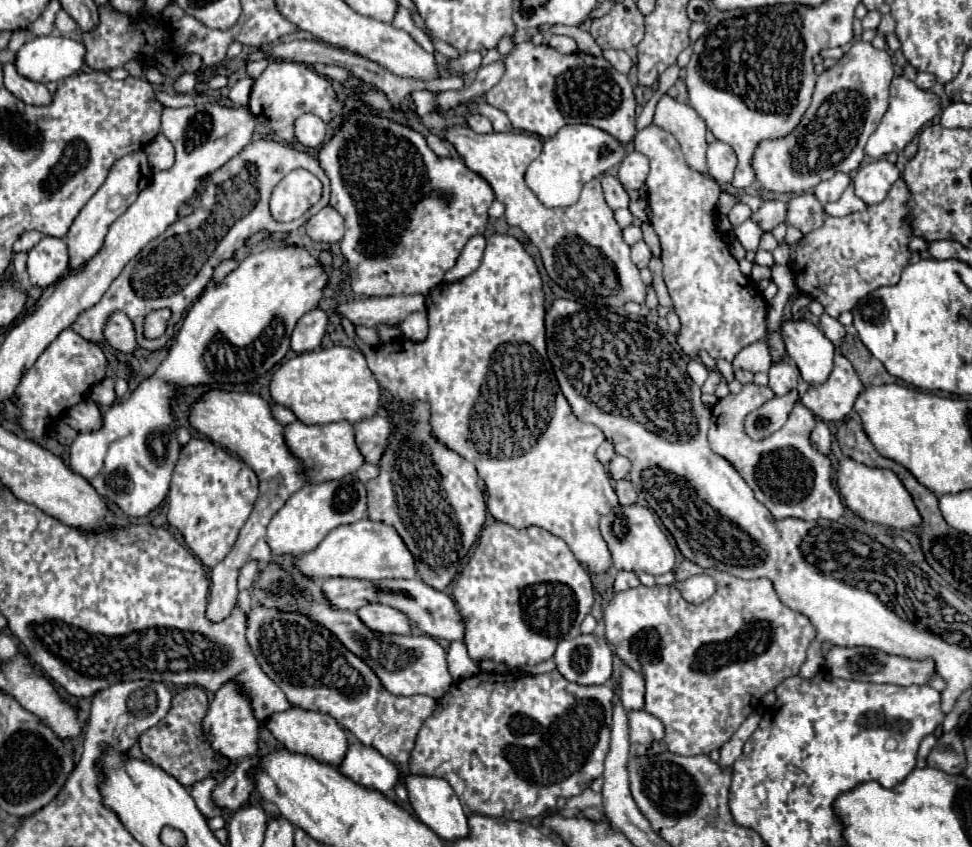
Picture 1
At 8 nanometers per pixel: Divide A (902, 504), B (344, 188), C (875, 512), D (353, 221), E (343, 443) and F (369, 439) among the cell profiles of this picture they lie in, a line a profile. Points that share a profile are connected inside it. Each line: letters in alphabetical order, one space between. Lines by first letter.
A C
B D
E
F

